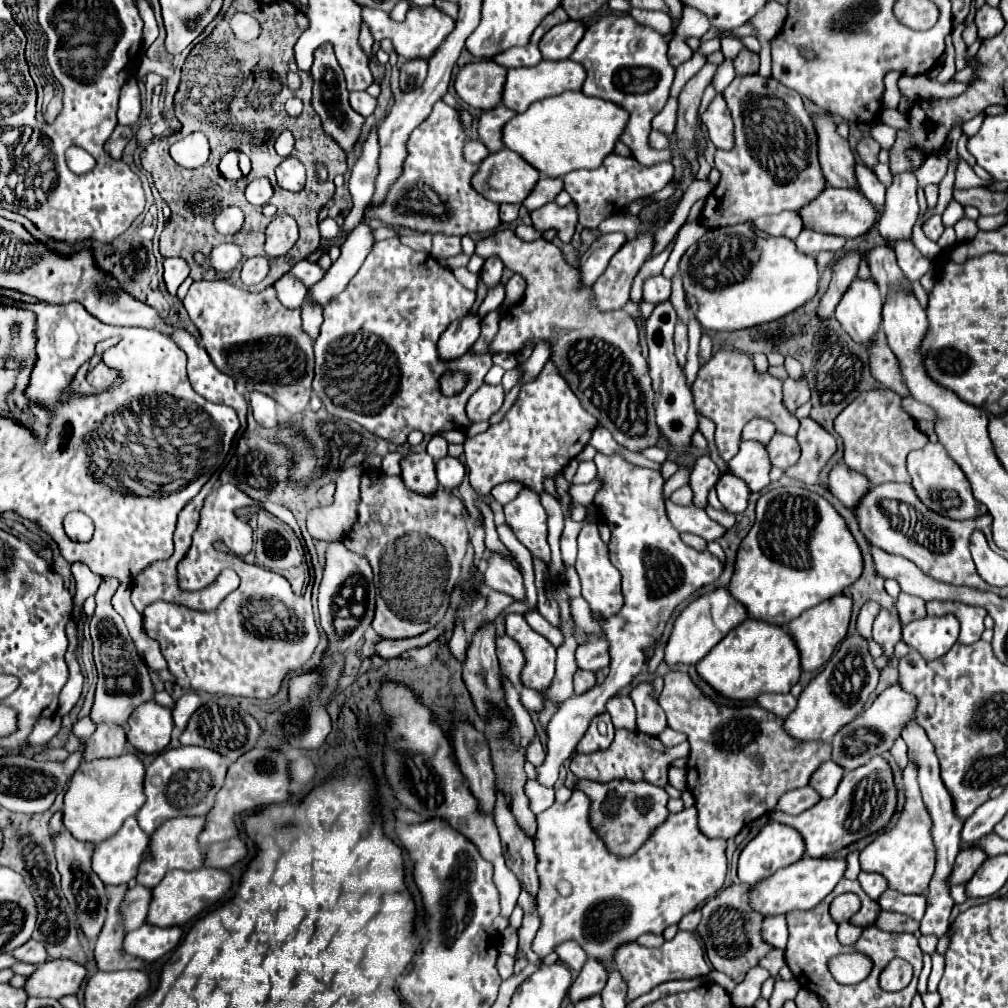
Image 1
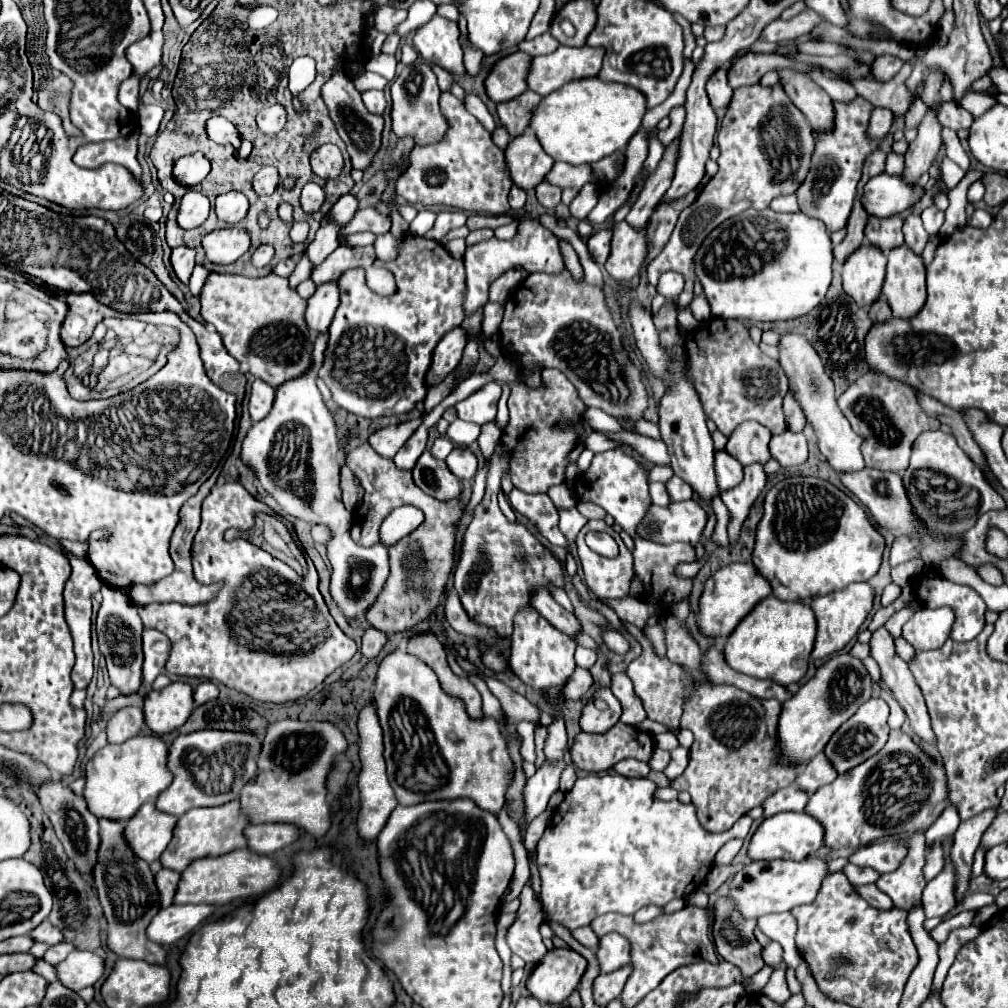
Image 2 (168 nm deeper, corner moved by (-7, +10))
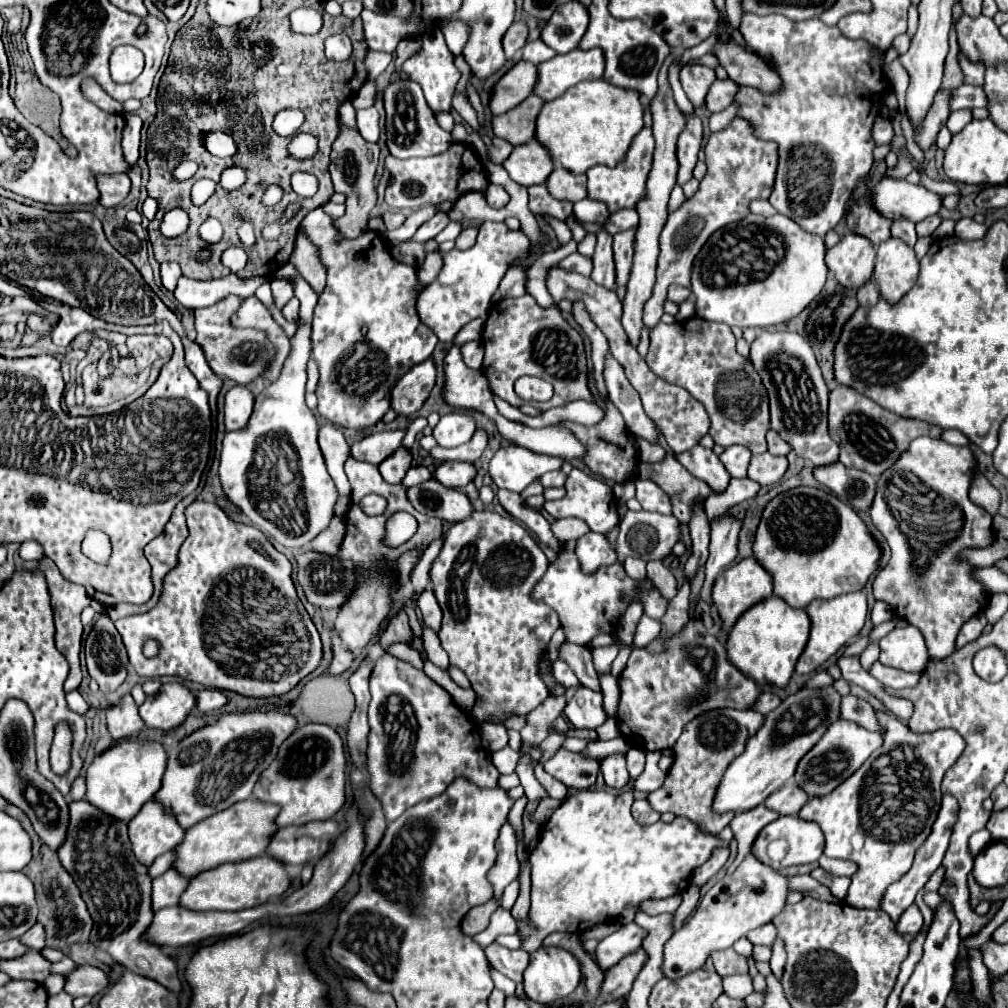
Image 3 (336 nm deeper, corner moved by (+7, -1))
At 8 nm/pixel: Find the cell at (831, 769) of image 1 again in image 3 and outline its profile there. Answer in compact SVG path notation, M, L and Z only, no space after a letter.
M789 781L789 783L785 783L785 787L775 791L773 795L769 795L765 805L781 815L797 815L805 801L809 801L809 795L805 791L801 791L801 787L797 787L795 781Z

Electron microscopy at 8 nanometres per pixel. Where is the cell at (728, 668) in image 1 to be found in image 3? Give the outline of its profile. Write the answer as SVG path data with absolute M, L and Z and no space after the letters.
M779 597L763 599L761 603L753 605L727 635L725 649L727 659L733 667L737 667L745 677L753 679L759 685L773 685L785 687L795 671L795 663L805 649L809 637L809 617L803 609L789 607Z

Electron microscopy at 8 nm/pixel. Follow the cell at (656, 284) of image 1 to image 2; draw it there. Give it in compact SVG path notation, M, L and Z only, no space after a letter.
M665 272L661 278L659 278L659 284L657 284L657 292L663 294L665 298L677 298L683 290L683 276L677 274L677 272Z

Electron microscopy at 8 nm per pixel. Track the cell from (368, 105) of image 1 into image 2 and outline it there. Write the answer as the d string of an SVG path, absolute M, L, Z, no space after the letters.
M369 90L369 92L363 92L363 104L365 104L365 108L367 108L371 114L379 114L379 116L383 116L385 106L387 106L385 96L383 96L381 90Z

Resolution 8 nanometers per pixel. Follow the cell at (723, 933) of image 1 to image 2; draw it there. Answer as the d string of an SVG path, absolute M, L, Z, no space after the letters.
M725 896L715 904L713 936L717 952L731 964L735 964L745 978L759 972L765 966L761 958L761 944L753 936L757 922L743 920L735 910L733 902Z

